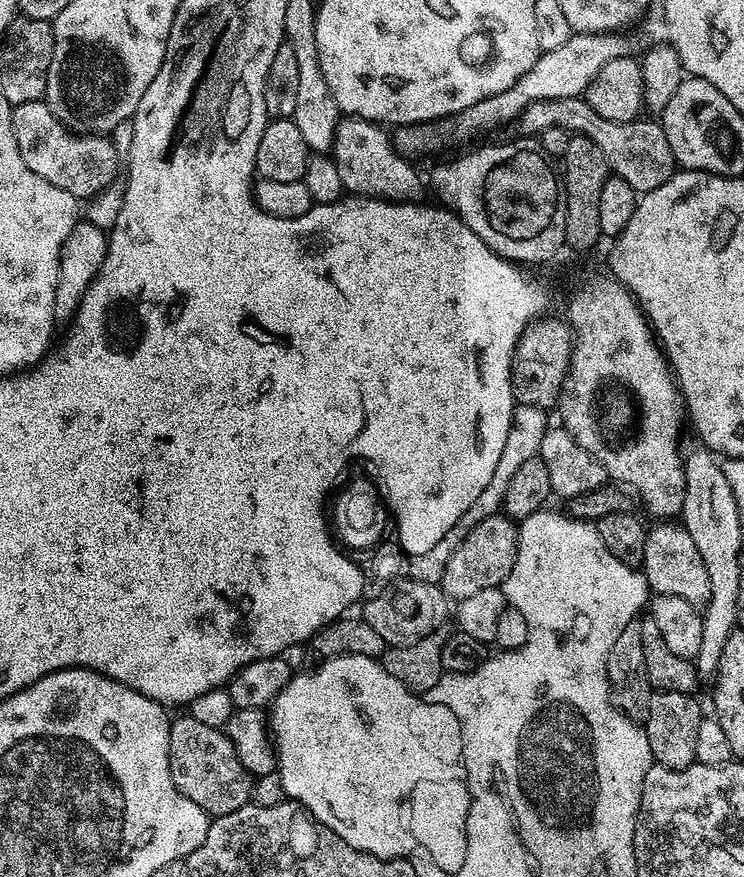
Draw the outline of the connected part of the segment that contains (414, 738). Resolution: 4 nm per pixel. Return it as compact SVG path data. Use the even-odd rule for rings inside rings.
M335 656L329 660L319 661L313 672L300 672L293 680L284 684L280 693L270 700L270 711L266 716L266 724L270 729L270 740L276 743L276 764L280 767L280 784L284 787L283 795L287 799L302 805L319 824L325 824L342 842L350 842L358 850L366 854L374 854L383 860L408 858L411 852L429 852L436 856L444 848L448 836L459 833L466 826L466 818L470 810L470 794L468 793L468 775L462 759L462 734L458 718L447 712L423 714L424 700L421 695L411 692L394 674L385 670L380 660L369 656Z

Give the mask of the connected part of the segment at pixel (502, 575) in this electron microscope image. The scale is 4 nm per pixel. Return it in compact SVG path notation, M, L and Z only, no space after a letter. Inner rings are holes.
M503 515L488 516L480 520L460 540L460 545L448 556L444 564L444 573L438 579L438 588L452 600L468 602L476 598L480 590L486 587L499 588L510 574L516 557L517 533L504 532L506 520Z

